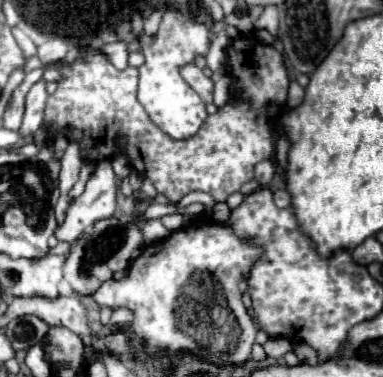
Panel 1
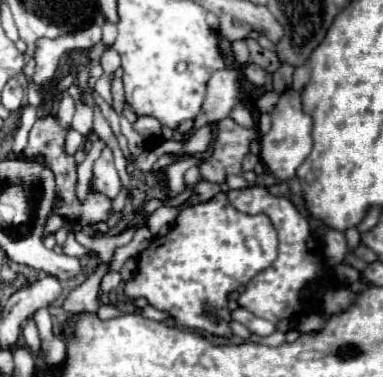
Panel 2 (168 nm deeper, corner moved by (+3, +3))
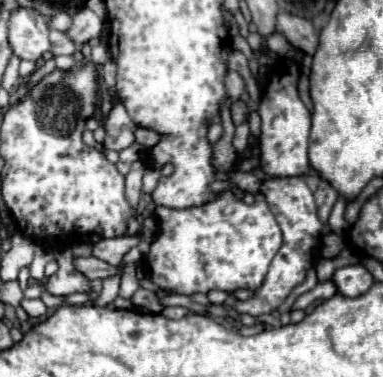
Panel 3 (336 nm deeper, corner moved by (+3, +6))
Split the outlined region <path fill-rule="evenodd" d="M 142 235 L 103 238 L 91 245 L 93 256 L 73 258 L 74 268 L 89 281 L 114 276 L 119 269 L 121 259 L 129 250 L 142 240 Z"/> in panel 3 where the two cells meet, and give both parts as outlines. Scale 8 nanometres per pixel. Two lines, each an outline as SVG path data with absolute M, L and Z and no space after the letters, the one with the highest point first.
M141 234L103 238L100 242L91 245L91 252L94 258L104 260L112 266L119 266L123 256L135 247L142 238Z
M77 256L77 258L73 258L73 264L74 268L89 281L97 278L103 281L109 276L114 276L119 269L119 266L112 266L94 256Z

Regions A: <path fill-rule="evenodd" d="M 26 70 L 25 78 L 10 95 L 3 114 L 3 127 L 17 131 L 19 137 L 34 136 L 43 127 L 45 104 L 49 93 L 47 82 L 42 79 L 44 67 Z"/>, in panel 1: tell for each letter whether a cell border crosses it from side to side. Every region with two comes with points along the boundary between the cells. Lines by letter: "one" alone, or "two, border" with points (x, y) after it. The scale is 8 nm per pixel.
A: two, border (41, 79), (25, 95), (24, 110), (17, 131)

